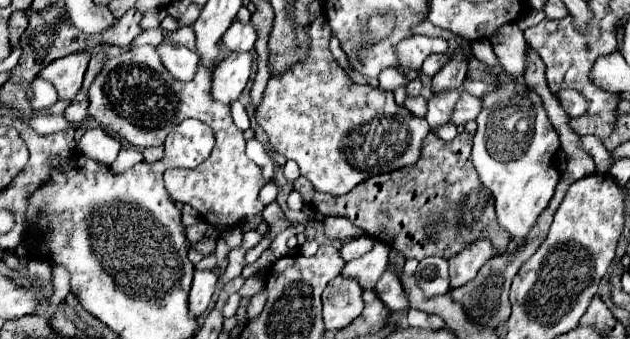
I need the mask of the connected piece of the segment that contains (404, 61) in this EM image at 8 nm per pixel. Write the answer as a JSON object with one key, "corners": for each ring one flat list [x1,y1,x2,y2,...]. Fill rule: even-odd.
{"corners":[[415,35,411,39,403,39,397,43,397,59,399,65,419,71,421,63,431,53,445,53,447,41,441,37,427,37,427,35]]}

